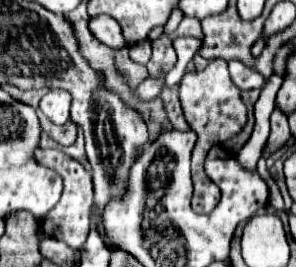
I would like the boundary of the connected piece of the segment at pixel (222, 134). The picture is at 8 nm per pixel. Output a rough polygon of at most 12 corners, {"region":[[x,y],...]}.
{"region":[[224,59],[188,71],[178,97],[198,135],[191,156],[196,213],[220,191],[206,177],[210,147],[244,129],[246,105]]}

